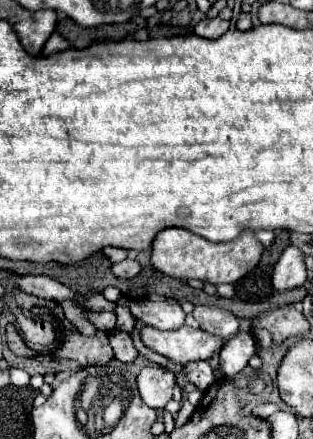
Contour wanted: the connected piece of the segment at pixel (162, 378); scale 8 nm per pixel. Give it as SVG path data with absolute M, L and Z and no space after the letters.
M144 367L136 377L140 397L152 409L162 409L172 399L176 377L162 367Z

